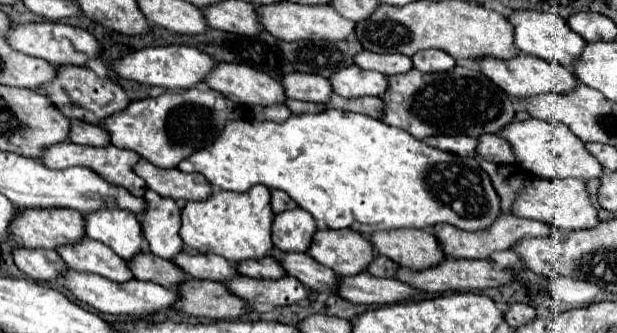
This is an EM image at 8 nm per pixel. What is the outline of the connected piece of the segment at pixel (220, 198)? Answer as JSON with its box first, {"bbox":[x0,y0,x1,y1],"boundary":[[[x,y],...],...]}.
{"bbox":[179,184,273,264],"boundary":[[[257,184],[243,194],[219,190],[205,200],[185,202],[179,236],[189,248],[201,254],[219,254],[237,264],[249,258],[263,258],[273,250],[271,224],[273,210],[269,210],[269,188]]]}

